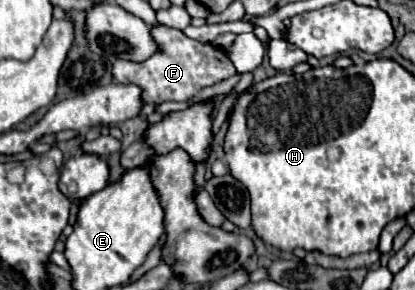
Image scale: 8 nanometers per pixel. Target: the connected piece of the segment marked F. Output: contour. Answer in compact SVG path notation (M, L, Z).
M156 26L152 28L152 38L162 46L160 54L154 54L142 64L136 64L130 60L116 60L114 70L112 70L116 82L140 86L144 90L142 98L148 104L186 102L194 98L198 90L206 86L214 86L236 74L236 68L224 50L212 44L200 44L196 40L190 40L180 30L168 28L168 26Z

